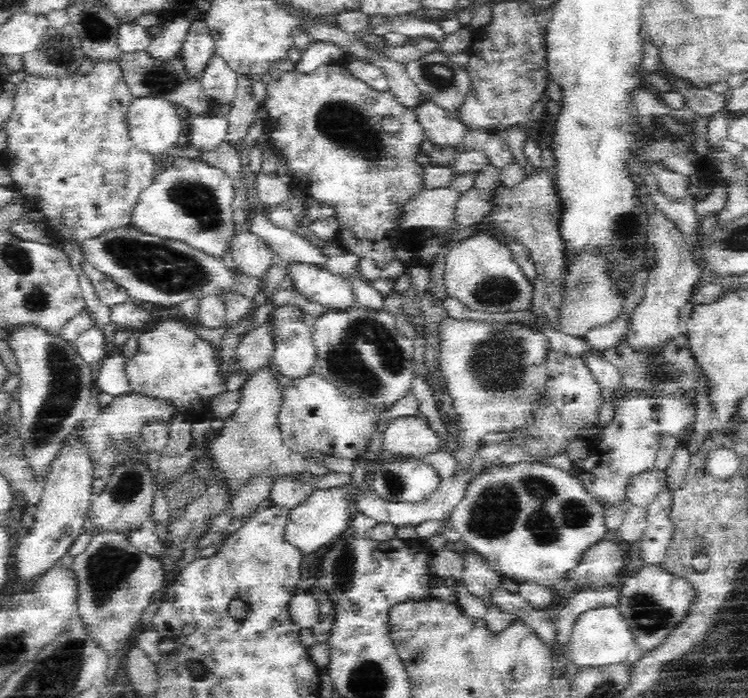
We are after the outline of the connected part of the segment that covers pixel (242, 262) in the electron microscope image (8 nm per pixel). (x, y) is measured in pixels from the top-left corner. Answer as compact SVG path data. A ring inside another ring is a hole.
M248 231L234 236L230 245L237 271L242 275L260 279L275 263L266 242Z

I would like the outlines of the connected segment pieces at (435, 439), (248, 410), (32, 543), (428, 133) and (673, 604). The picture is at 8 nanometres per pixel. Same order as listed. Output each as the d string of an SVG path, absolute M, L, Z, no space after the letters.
M400 416L390 419L383 432L383 448L392 454L424 458L442 451L444 440L430 428L424 416Z
M267 367L255 370L240 389L239 407L207 445L209 456L216 467L216 477L225 480L234 496L248 478L261 473L272 473L276 478L289 473L311 473L324 477L336 473L318 461L305 459L284 444L279 425L279 412L284 397L279 382L280 379Z
M78 424L74 432L68 434L58 458L51 464L50 475L43 482L42 498L36 505L34 524L20 545L13 548L19 582L16 593L31 589L33 580L54 567L56 560L66 556L76 538L84 533L82 528L90 508L94 464L88 448L80 442L80 428L82 426Z
M426 96L424 104L414 110L417 114L418 123L424 129L424 136L435 146L452 146L467 150L464 136L469 128L454 116L454 113L438 106L430 97Z
M643 562L634 576L619 586L620 602L616 606L630 625L635 641L647 652L654 650L686 618L697 601L696 589L685 576L672 574L662 562Z

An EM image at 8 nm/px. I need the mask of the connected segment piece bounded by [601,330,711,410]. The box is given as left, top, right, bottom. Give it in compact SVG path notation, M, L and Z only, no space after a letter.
M686 330L670 340L662 342L662 344L658 344L652 350L649 348L636 350L625 339L618 342L616 346L602 351L601 354L617 368L622 375L624 386L628 390L640 391L644 395L648 393L654 397L688 399L694 405L694 410L696 410L696 398L700 392L706 392L709 397L711 382L703 375L697 358L692 352Z

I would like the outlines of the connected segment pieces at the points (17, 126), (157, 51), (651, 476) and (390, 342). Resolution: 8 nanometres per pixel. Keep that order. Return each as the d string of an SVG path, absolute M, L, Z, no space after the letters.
M96 58L92 60L92 72L86 76L78 73L70 74L64 78L58 76L30 76L26 74L26 78L16 84L16 96L14 96L14 109L10 117L4 123L4 132L8 135L8 148L2 153L3 163L5 164L10 176L12 177L12 186L20 192L26 199L26 206L34 209L44 215L46 219L46 229L50 230L52 240L56 242L84 241L96 236L104 235L113 229L131 226L132 210L137 204L140 192L152 184L154 172L158 169L156 157L148 152L142 152L134 146L128 137L128 125L126 125L126 110L134 97L129 89L128 83L123 77L123 70L117 60L103 60Z
M185 19L166 20L156 37L152 38L147 50L152 56L168 60L181 50L190 28L190 22Z
M656 468L633 475L626 484L627 500L638 506L648 506L656 495L666 487L666 474L656 471Z
M370 308L329 310L315 320L311 335L317 350L316 372L336 385L338 393L364 405L378 419L411 392L414 370L414 341L398 332L394 314Z

